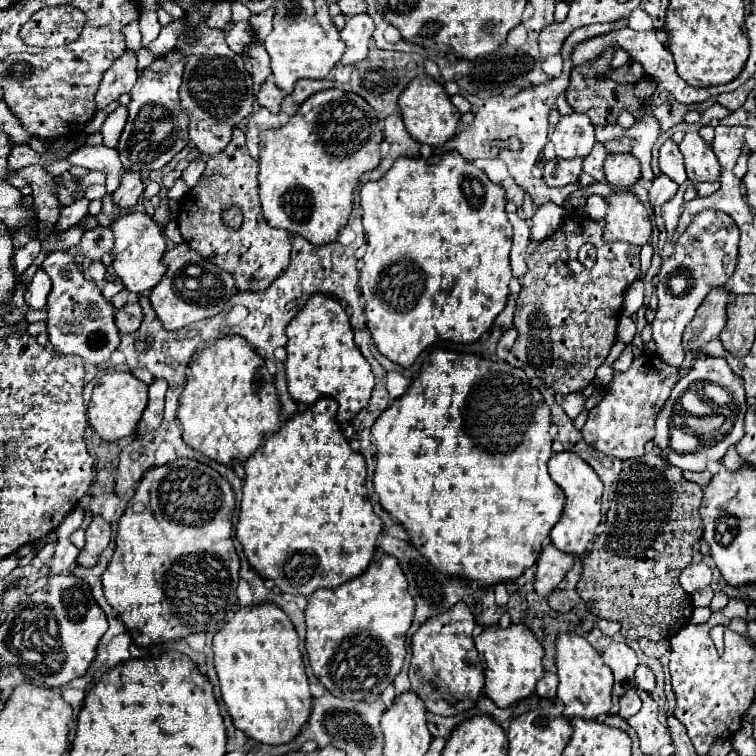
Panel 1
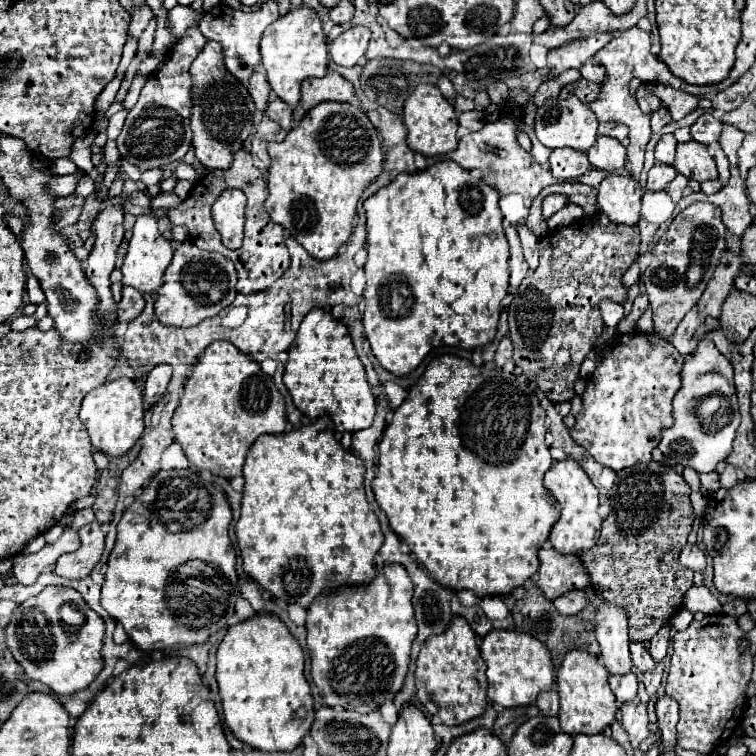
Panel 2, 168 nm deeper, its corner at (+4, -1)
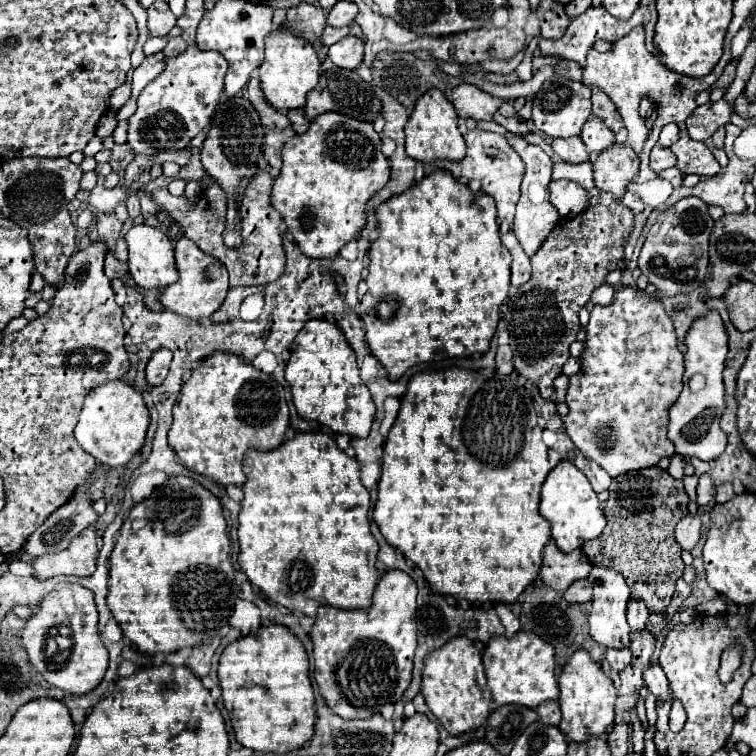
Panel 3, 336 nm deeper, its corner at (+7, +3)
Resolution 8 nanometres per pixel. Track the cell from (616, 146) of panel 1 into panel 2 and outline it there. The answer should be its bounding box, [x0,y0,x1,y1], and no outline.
[598,124,628,142]

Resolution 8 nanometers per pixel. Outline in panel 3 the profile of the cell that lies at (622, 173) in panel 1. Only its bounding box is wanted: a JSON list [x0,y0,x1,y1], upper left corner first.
[579,116,615,154]

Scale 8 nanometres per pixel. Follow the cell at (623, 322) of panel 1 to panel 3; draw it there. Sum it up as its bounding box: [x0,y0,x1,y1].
[591,284,615,306]

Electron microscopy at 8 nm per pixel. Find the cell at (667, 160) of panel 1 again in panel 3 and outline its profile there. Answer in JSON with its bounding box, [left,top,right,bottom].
[659,124,679,148]

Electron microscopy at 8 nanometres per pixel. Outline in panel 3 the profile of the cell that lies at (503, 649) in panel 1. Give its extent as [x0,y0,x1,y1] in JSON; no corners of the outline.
[483,632,559,708]

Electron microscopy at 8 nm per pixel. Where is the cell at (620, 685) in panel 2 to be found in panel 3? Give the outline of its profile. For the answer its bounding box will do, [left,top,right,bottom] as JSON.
[605,648,631,672]

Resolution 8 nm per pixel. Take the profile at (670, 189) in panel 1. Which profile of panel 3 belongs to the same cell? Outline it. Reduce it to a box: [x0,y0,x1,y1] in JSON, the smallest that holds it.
[649,144,675,172]

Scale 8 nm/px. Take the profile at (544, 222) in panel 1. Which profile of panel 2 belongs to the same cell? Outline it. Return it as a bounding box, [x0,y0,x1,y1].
[542,194,568,220]

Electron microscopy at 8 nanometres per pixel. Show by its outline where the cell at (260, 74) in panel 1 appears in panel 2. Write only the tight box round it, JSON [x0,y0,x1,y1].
[248,68,270,110]

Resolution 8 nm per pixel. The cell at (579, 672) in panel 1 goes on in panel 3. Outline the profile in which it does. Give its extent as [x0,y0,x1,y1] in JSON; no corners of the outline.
[559,652,617,742]

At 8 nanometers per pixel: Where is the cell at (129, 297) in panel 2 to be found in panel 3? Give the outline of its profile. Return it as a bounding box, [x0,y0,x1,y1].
[104,253,129,280]

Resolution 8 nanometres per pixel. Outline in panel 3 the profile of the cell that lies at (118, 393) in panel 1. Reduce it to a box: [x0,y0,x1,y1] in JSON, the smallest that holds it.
[75,380,149,468]

